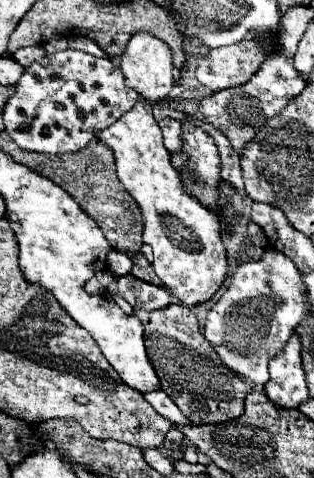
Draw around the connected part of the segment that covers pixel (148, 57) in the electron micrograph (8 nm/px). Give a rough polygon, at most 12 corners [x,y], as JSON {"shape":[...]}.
{"shape":[[135,33],[119,67],[147,101],[169,95],[171,49]]}

